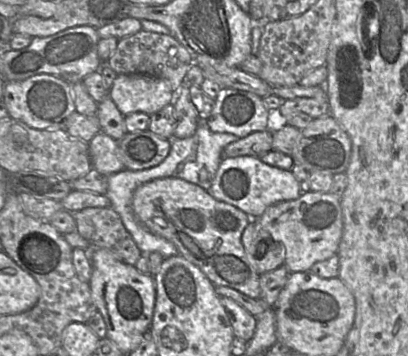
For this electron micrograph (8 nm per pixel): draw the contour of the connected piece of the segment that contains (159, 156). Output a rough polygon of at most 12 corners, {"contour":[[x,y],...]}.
{"contour":[[151,131],[117,140],[129,171],[159,165],[171,142]]}

